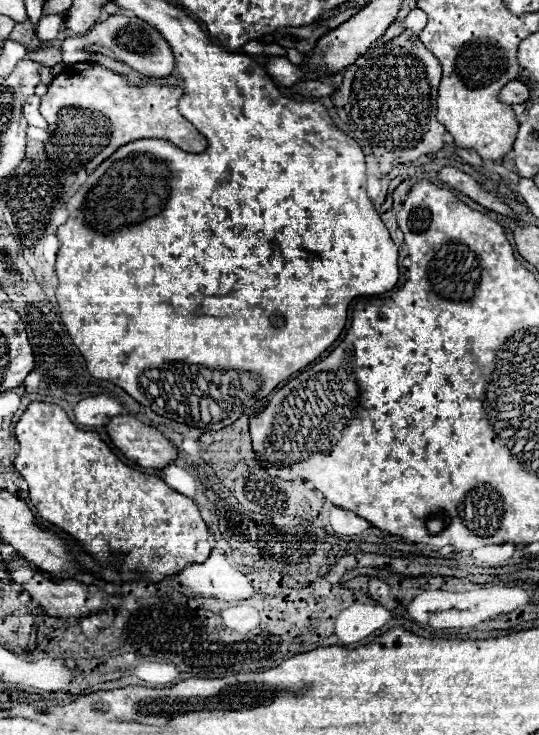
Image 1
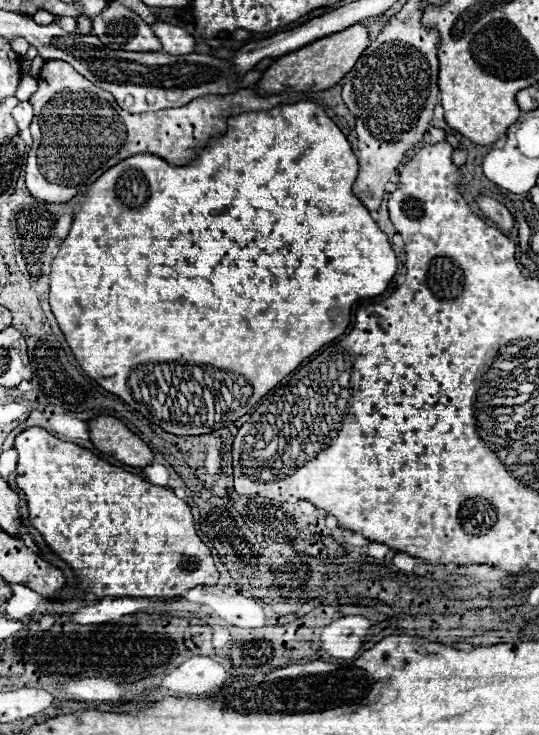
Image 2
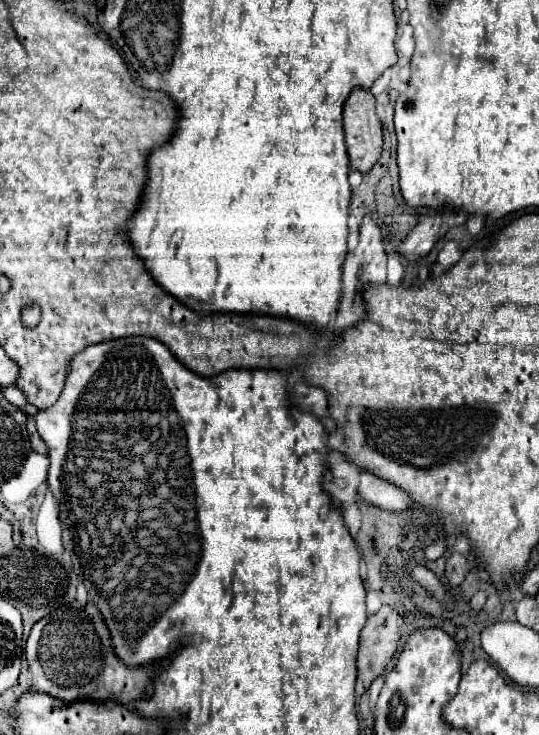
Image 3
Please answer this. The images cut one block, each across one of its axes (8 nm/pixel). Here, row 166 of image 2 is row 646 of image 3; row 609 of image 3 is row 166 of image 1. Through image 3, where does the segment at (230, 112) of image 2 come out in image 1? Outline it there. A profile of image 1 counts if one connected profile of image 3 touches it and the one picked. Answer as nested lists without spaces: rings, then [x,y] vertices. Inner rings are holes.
[[[78,62],[66,66],[62,74],[58,74],[52,80],[52,84],[48,84],[48,92],[42,96],[40,114],[48,120],[48,132],[52,134],[44,150],[48,158],[54,160],[58,166],[68,170],[84,168],[86,172],[94,172],[94,168],[98,168],[98,164],[102,164],[102,160],[112,156],[120,146],[140,138],[166,138],[186,152],[202,152],[206,150],[206,138],[176,108],[178,96],[182,96],[182,92],[184,90],[180,86],[160,86],[160,84],[132,86],[128,84],[126,76],[110,72],[100,64]]]

